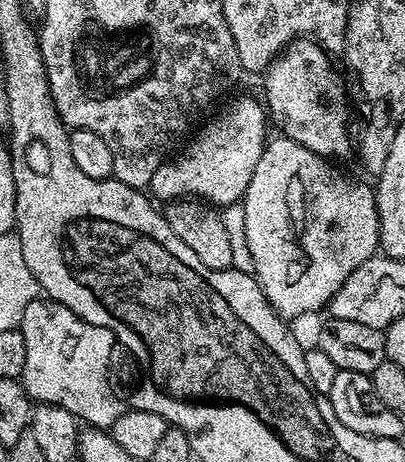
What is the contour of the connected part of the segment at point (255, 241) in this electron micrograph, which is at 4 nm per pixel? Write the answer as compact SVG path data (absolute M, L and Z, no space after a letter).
M280 135L278 139L268 139L261 158L257 162L257 170L253 170L253 178L249 178L249 186L241 203L245 210L245 239L249 242L249 254L253 254L254 275L272 308L280 316L292 318L291 316L307 316L310 312L317 311L318 308L326 309L330 305L333 294L345 282L345 278L349 278L349 274L353 274L353 270L357 270L357 266L361 266L361 262L365 262L369 257L376 255L379 248L379 215L377 214L375 189L370 183L368 185L362 184L361 181L354 180L353 177L346 176L343 172L338 172L331 165L334 163L328 157L313 154L313 150L305 150L305 146L293 142L288 136Z

